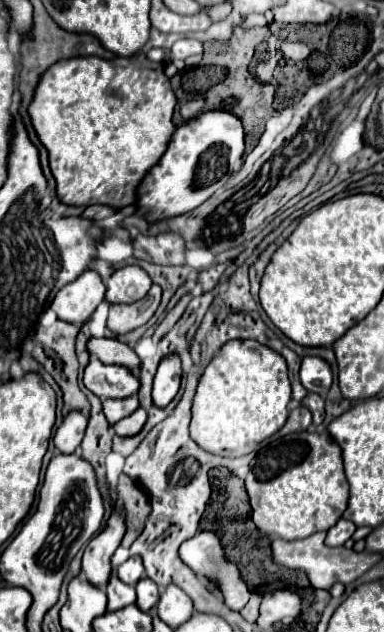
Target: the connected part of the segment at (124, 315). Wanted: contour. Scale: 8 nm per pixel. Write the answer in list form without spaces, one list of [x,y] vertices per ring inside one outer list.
[[[153,285],[145,299],[139,299],[131,305],[111,305],[107,327],[115,335],[125,335],[125,333],[145,325],[157,311],[159,303],[161,303],[161,287]]]

